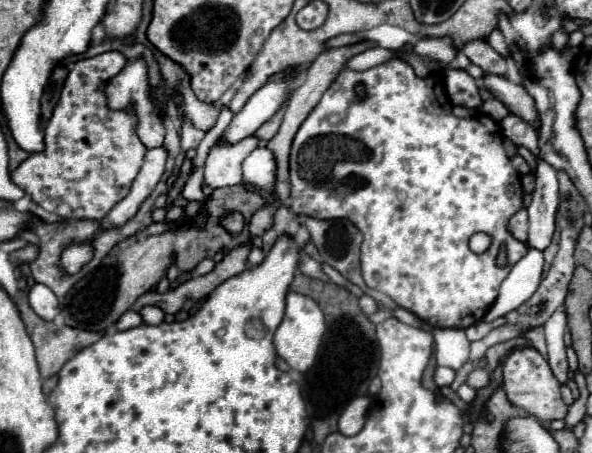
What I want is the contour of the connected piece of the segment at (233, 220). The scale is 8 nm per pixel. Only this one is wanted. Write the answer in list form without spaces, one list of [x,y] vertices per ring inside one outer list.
[[[229,212],[229,214],[225,214],[225,216],[221,218],[221,226],[223,226],[229,234],[235,234],[235,236],[243,230],[243,224],[245,224],[245,220],[243,220],[243,216],[241,216],[239,212]]]

